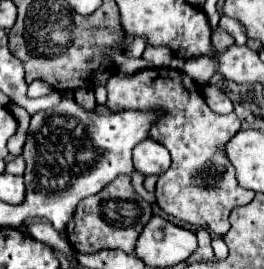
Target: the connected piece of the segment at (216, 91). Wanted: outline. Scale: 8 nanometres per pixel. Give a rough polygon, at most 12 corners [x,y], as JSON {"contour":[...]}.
{"contour":[[210,83],[200,85],[212,111],[232,113],[228,95]]}

